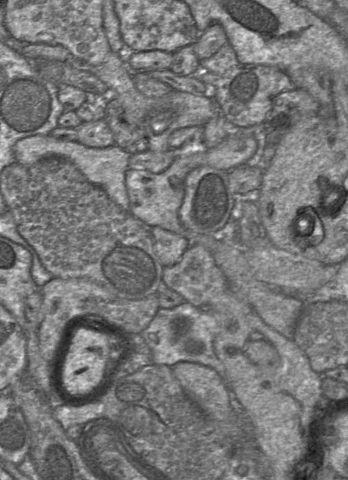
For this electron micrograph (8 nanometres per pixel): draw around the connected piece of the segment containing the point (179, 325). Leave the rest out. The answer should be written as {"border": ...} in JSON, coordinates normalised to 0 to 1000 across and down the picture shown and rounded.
{"border":[[[529,627],[500,642],[457,642],[402,696],[434,729],[440,758],[489,765],[520,752],[557,754],[615,769],[647,794],[647,765],[624,744],[612,717],[629,683],[632,669],[621,650]]]}

